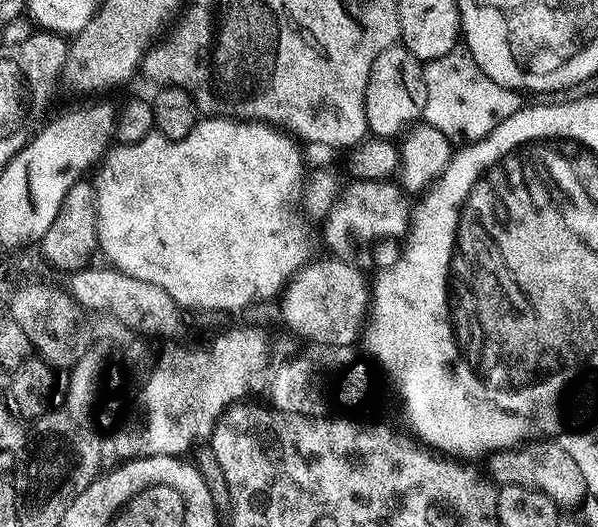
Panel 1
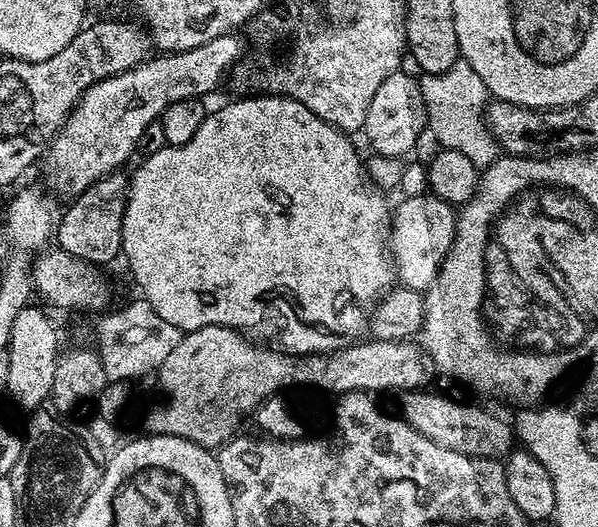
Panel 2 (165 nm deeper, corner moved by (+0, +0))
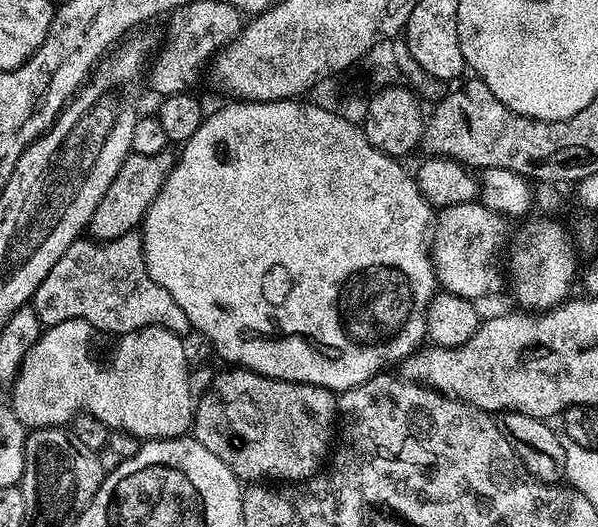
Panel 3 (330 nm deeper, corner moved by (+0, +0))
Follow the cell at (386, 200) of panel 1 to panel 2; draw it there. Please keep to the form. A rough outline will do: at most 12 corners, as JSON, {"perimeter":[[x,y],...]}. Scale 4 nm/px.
{"perimeter":[[401,201],[390,224],[394,276],[424,294],[456,241],[453,205]]}

